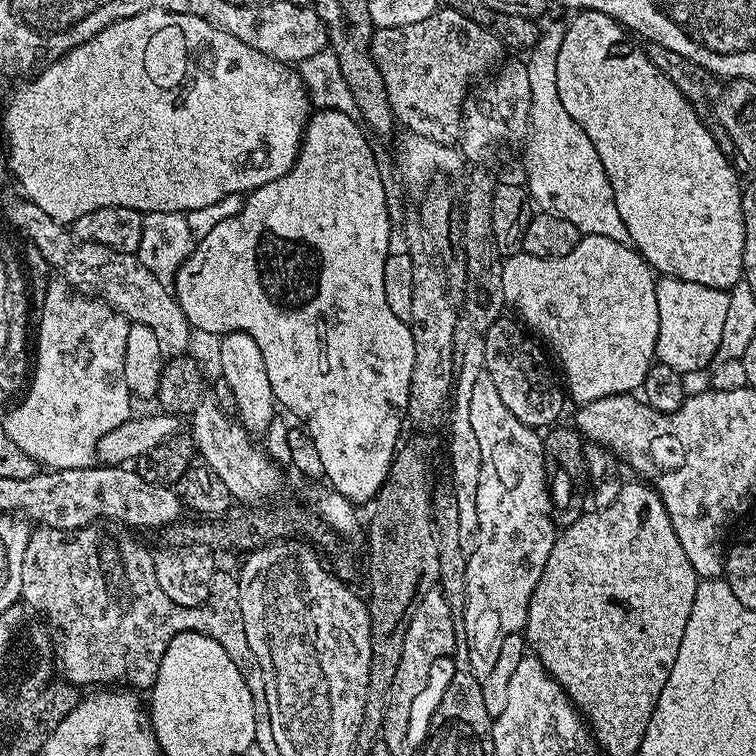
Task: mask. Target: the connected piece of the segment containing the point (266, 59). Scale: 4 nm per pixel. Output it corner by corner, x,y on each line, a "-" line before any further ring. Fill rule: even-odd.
157,8
114,21
94,38
41,67
32,78
25,88
18,89
9,98
8,105
4,108
4,132
8,135
6,167
14,180
16,176
17,182
20,183
19,191
42,210
46,210
50,218
65,226
75,225
76,221
86,214
103,208
129,208
141,214
187,213
211,206
227,195
247,194
266,186
266,182
282,178
294,166
300,156
304,129
308,127
310,115
308,92
295,67
246,46
246,42
234,38
234,34
226,30
217,28
209,20

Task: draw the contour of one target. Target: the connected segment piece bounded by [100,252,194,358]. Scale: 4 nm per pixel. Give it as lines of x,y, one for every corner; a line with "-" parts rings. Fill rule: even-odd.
119,253
120,264
108,260
104,264
104,281
100,288
104,291
103,299
109,305
115,306
123,316
128,317
132,324
145,324
154,330
154,338
158,338
160,355
164,358
183,356
189,351
188,343
194,337
194,329
189,324
186,314
180,309
175,295
169,285
158,282
156,276
142,266
133,253

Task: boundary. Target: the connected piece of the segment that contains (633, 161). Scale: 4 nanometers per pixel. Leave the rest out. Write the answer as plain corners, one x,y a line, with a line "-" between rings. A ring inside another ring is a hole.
584,10
571,25
565,27
562,38
562,50
558,50
558,98
562,98
562,106
566,106
566,114
586,130
586,138
594,142
594,150
598,150
598,158
602,158
602,166
606,170
606,178
612,187
614,202
622,216
622,222
629,231
631,247
635,248
643,260
649,264
653,273
664,278
698,282
698,286
710,286
730,290
742,280
744,267
742,266
742,246
744,245
744,219
742,218
741,185
736,185
736,172
732,169
729,153
722,151
720,143
712,137
712,128
700,121
695,112
693,102
684,97
669,78
659,72
649,53
639,52
631,44
629,33
614,18
601,12

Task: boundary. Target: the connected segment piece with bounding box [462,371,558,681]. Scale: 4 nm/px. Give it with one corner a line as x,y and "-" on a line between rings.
486,371
474,378
474,391
470,393
470,426
474,426
474,434
478,437
480,455
476,495
478,534
474,541
476,549
470,552
466,566
462,635
468,643
470,670
474,678
484,681
498,658
502,642
524,627
530,598
538,586
538,578
542,578
542,570
546,570
546,558
550,558
558,528
553,520
552,496
548,493
548,468
544,465
546,455
541,433
510,414
506,402
502,402
502,394
498,394
498,386
494,386
494,378

